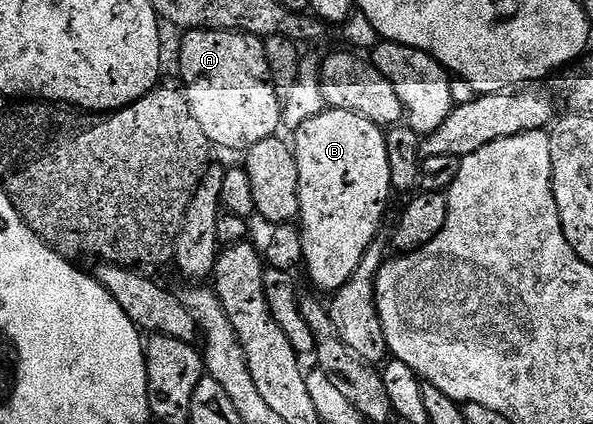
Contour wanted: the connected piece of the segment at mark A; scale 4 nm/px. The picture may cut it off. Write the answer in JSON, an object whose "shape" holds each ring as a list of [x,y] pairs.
{"shape":[[[185,31],[182,37],[182,88],[209,145],[244,154],[258,142],[273,139],[282,128],[282,100],[268,72],[265,41],[239,31]]]}

